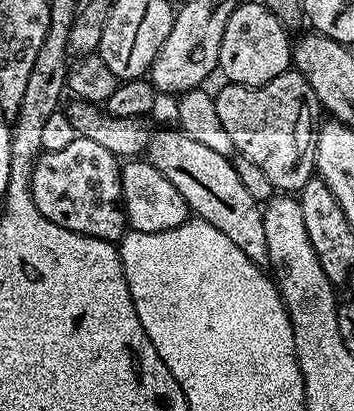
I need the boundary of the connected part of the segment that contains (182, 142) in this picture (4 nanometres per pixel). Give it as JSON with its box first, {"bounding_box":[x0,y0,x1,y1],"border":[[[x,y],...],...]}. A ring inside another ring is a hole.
{"bounding_box":[145,129,270,268],"border":[[[172,129],[156,130],[152,134],[145,158],[157,169],[161,169],[161,173],[165,173],[173,185],[177,185],[177,193],[185,197],[188,208],[207,222],[208,227],[217,229],[219,234],[224,235],[227,242],[235,246],[235,250],[242,251],[243,258],[262,268],[270,264],[269,245],[265,243],[263,207],[255,200],[253,193],[245,189],[241,177],[237,177],[234,162],[228,156],[213,153],[213,149],[193,141],[193,137]]]}

